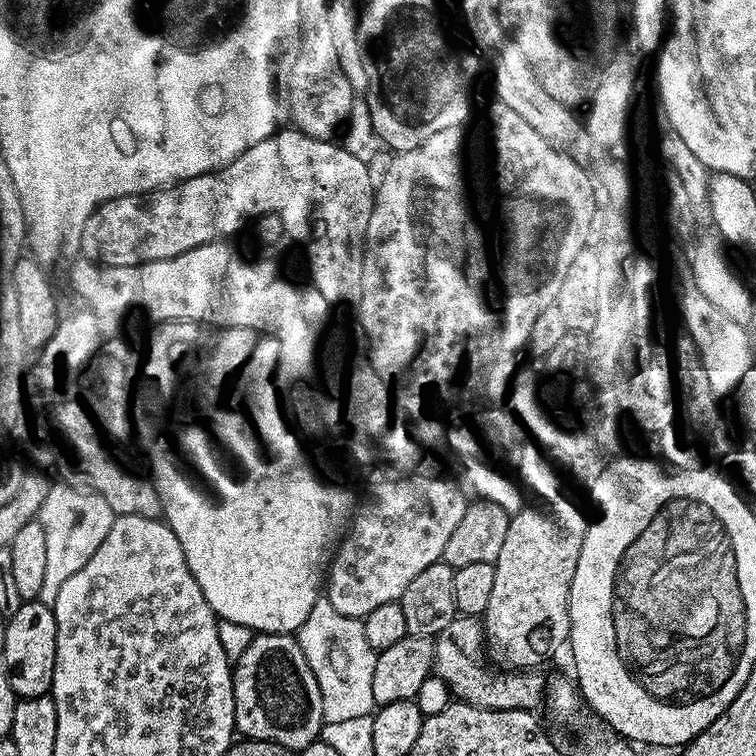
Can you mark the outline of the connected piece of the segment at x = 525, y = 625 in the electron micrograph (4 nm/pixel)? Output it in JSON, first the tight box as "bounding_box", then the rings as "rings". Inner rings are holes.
{"bounding_box":[482,498,590,670],"rings":[[[556,498],[549,508],[539,512],[536,508],[521,507],[508,521],[506,538],[502,541],[502,551],[494,565],[494,586],[490,586],[490,600],[482,617],[484,639],[487,651],[504,664],[508,670],[536,670],[551,652],[569,643],[572,623],[568,613],[568,595],[574,570],[578,566],[578,554],[582,554],[582,542],[590,523],[589,513],[584,513],[572,500]]]}

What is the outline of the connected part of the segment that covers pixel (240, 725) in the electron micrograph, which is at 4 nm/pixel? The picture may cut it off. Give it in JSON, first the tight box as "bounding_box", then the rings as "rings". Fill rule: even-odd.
{"bounding_box":[232,632,325,750],"rings":[[[261,632],[251,637],[253,640],[245,646],[240,652],[240,657],[235,657],[234,667],[232,670],[232,689],[234,690],[234,718],[236,719],[236,732],[241,737],[249,740],[261,740],[262,742],[274,742],[283,748],[291,748],[293,750],[303,750],[306,746],[314,743],[319,735],[320,728],[325,724],[324,715],[322,714],[322,694],[318,690],[318,682],[314,678],[314,674],[310,670],[310,666],[306,662],[306,658],[300,649],[299,639],[295,635],[285,634],[282,632]]]}

